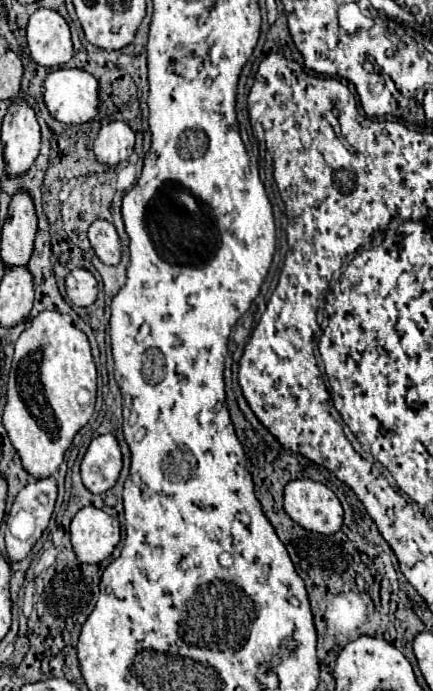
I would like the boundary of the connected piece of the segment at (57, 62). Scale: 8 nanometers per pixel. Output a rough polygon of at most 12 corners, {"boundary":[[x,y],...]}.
{"boundary":[[37,9],[27,23],[35,63],[61,67],[73,57],[67,21]]}

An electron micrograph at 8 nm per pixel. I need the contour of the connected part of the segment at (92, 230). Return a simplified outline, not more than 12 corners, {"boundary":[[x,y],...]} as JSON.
{"boundary":[[97,219],[89,241],[105,265],[121,259],[121,239],[113,223]]}

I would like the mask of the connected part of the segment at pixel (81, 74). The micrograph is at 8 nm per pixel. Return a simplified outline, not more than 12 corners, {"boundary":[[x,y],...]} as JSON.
{"boundary":[[81,69],[45,77],[49,115],[77,125],[97,115],[97,79]]}

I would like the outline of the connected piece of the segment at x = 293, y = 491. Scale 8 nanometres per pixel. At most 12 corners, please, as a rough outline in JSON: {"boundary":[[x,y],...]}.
{"boundary":[[311,479],[287,483],[285,511],[301,527],[333,535],[337,495]]}

